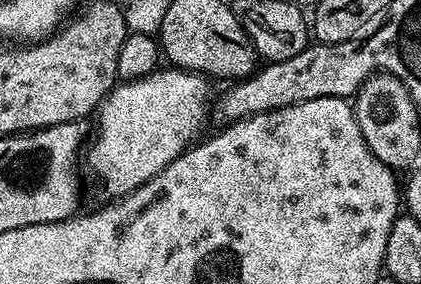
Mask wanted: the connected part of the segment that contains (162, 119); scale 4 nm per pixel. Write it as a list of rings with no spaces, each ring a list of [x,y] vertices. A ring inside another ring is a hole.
[[[164,67],[137,80],[117,83],[95,113],[94,139],[87,145],[88,168],[100,179],[108,198],[127,196],[154,178],[199,137],[204,111],[210,108],[209,77],[184,68]]]

